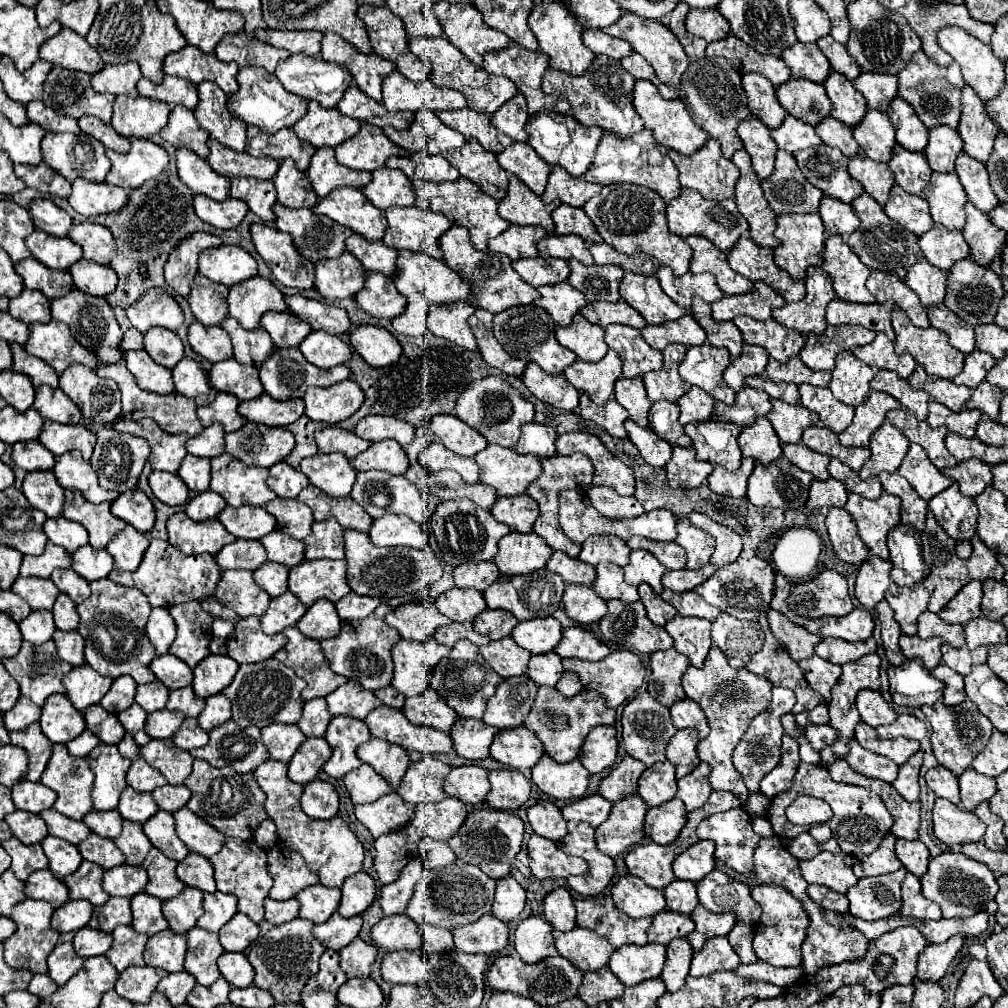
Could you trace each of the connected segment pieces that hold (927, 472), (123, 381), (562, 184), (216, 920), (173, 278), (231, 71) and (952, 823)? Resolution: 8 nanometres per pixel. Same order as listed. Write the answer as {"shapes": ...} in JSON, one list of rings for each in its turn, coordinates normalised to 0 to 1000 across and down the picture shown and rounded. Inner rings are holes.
{"shapes":[[[[903,440],[901,450],[897,452],[891,470],[897,472],[903,482],[911,488],[911,492],[915,496],[923,496],[927,494],[931,488],[938,486],[944,480],[944,474],[937,472],[921,454],[915,442],[911,440]]],[[[119,357],[115,361],[101,361],[97,363],[95,367],[99,373],[103,375],[111,375],[115,377],[115,381],[119,383],[119,389],[121,389],[121,415],[125,417],[141,417],[141,415],[151,415],[161,427],[165,427],[167,431],[187,431],[187,433],[194,433],[202,427],[202,423],[198,421],[196,413],[194,413],[194,399],[181,393],[181,391],[165,391],[165,393],[159,393],[159,391],[153,391],[153,389],[143,389],[131,371],[127,371],[125,367],[125,359]]],[[[550,165],[542,183],[542,188],[538,192],[538,198],[544,202],[548,198],[556,198],[563,204],[577,206],[589,192],[595,192],[597,185],[581,181],[577,175],[567,175],[560,167]]],[[[212,885],[202,887],[202,907],[196,913],[196,919],[202,923],[216,925],[232,907],[234,907],[234,889]]],[[[194,230],[183,236],[183,240],[179,240],[175,248],[171,248],[167,260],[163,262],[163,274],[169,286],[179,294],[185,294],[196,270],[196,252],[208,244],[218,244],[218,242],[220,238],[216,234],[204,230]]],[[[183,46],[179,52],[167,54],[163,58],[163,73],[185,77],[190,83],[198,83],[200,79],[210,79],[224,93],[232,93],[236,89],[234,62],[222,63],[212,54],[202,54],[194,46]]],[[[929,792],[925,804],[927,829],[944,841],[946,837],[972,835],[978,819],[968,812],[966,806],[960,806],[937,792]]]]}

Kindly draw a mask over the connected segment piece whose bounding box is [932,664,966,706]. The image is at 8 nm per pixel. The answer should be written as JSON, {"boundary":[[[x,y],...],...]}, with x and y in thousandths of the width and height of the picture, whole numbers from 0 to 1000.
{"boundary":[[[931,659],[925,669],[937,677],[937,692],[935,696],[940,698],[940,700],[948,700],[952,696],[958,694],[958,688],[956,688],[956,671],[948,669],[946,665],[942,665],[938,659]]]}

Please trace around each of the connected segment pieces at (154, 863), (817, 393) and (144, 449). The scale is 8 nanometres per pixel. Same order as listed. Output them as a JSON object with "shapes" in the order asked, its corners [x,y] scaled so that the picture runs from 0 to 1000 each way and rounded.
{"shapes":[[[[151,841],[147,845],[147,851],[143,853],[143,861],[147,865],[147,877],[143,885],[147,885],[149,889],[155,889],[159,893],[173,891],[185,879],[175,871],[175,865],[173,865],[175,853],[163,849],[157,841]]],[[[794,381],[794,401],[806,409],[810,409],[819,425],[825,429],[835,429],[847,415],[847,405],[841,401],[833,401],[821,385],[812,385],[804,381]]],[[[99,425],[95,429],[95,442],[93,442],[93,450],[89,454],[89,460],[93,464],[93,468],[97,470],[97,478],[101,484],[111,484],[117,488],[125,488],[125,486],[133,486],[137,480],[137,474],[141,470],[141,464],[149,452],[149,442],[143,435],[131,433],[131,431],[123,431],[123,429],[115,429],[113,425]]]]}

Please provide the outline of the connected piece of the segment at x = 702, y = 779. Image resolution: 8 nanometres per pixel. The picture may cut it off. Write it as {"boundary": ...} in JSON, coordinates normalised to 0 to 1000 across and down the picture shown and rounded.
{"boundary":[[[694,756],[694,760],[690,764],[687,764],[683,770],[673,774],[673,788],[671,790],[677,792],[683,806],[696,802],[698,796],[704,792],[706,780],[704,780],[702,772],[704,772],[704,760]]]}

